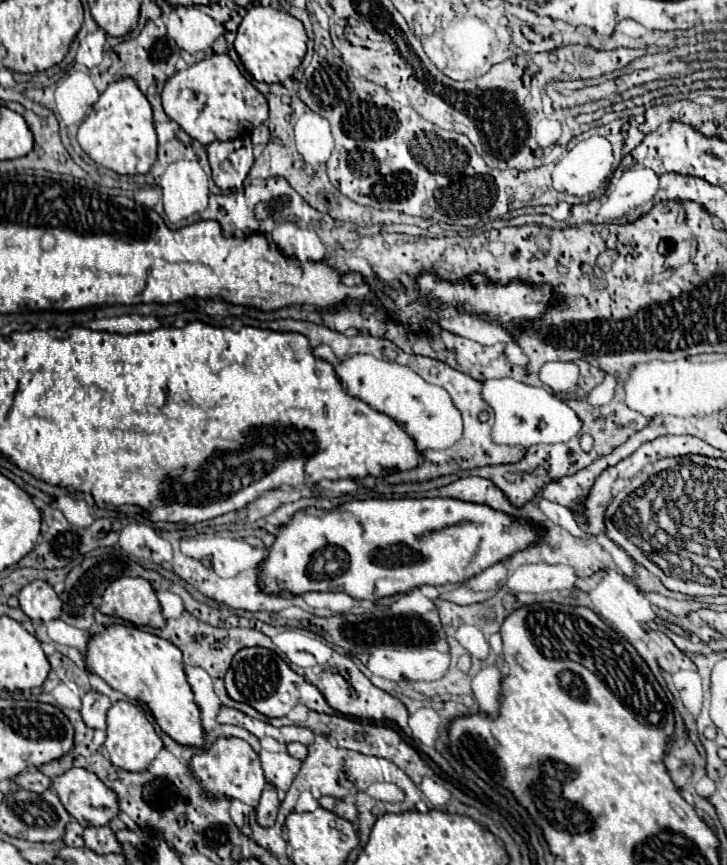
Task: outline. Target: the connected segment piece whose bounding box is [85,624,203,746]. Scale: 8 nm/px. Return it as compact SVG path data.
M111 624L99 634L91 636L87 652L85 652L85 662L87 662L87 670L93 674L99 674L111 688L115 688L117 692L125 694L131 700L137 700L139 704L145 704L151 710L157 724L161 726L161 730L167 732L173 740L185 746L203 746L203 726L199 718L199 706L193 700L193 692L183 670L183 654L179 652L177 646L173 646L171 642L155 634L137 630L135 626Z

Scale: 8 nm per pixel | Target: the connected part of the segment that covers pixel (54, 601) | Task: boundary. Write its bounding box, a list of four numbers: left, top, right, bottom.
[19,580,63,622]

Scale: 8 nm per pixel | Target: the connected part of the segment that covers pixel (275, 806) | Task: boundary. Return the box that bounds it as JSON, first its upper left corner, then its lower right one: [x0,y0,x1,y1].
[257,784,279,826]

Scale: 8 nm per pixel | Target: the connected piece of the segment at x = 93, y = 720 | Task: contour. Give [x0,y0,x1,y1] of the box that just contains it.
[81,692,111,728]

